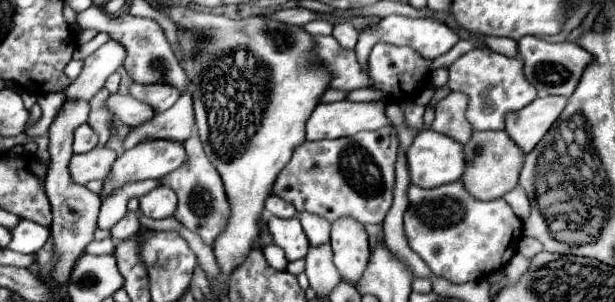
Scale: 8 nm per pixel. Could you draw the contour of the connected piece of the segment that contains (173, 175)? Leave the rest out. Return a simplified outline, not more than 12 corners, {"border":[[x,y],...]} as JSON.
{"border":[[199,135],[187,161],[161,185],[177,193],[173,217],[207,245],[223,231],[229,203]]}

